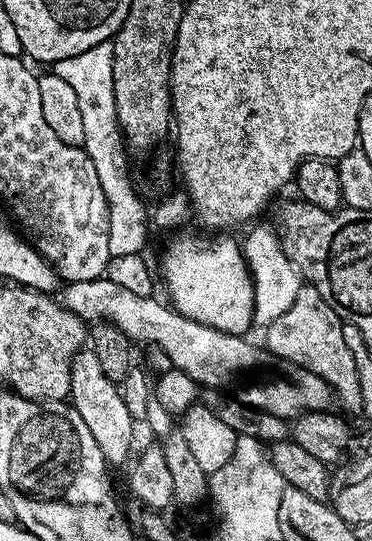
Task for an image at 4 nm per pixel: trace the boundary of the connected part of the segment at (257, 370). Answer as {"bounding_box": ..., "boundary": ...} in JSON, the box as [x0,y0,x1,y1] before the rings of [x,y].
{"bounding_box":[58,276,333,420],"boundary":[[[107,276],[67,283],[59,291],[58,301],[85,324],[117,326],[126,332],[133,344],[145,342],[148,346],[157,346],[172,361],[169,363],[175,369],[186,372],[186,376],[194,376],[201,387],[227,392],[237,402],[245,402],[256,410],[265,410],[285,420],[295,420],[305,414],[327,411],[331,407],[328,405],[333,405],[332,389],[326,380],[322,380],[322,376],[314,376],[314,372],[279,358],[263,345],[255,346],[247,342],[247,337],[198,324],[179,314],[171,305],[163,301],[160,303],[156,296],[137,296],[135,292],[114,284]]]}

